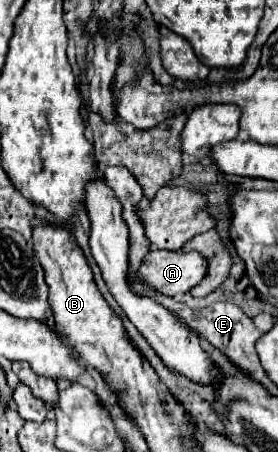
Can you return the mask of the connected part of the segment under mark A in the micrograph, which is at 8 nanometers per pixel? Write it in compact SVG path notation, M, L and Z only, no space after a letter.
M149 250L135 276L163 296L179 296L201 282L205 268L207 262L197 252Z

